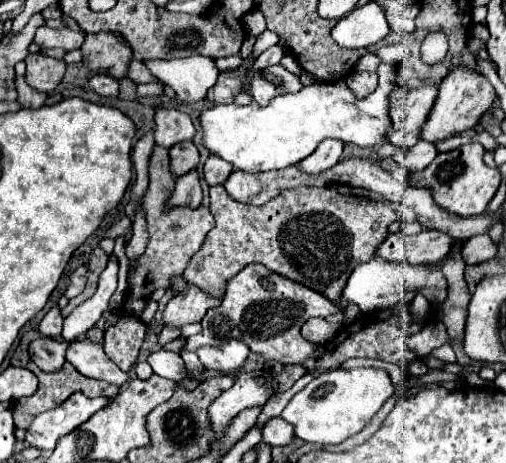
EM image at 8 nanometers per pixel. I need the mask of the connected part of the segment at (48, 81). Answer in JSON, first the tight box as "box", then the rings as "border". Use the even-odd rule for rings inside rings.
{"box":[25,53,67,93],"border":[[[29,53],[25,63],[27,63],[25,73],[27,83],[43,93],[51,93],[59,85],[67,67],[63,59],[53,59],[43,53]]]}

